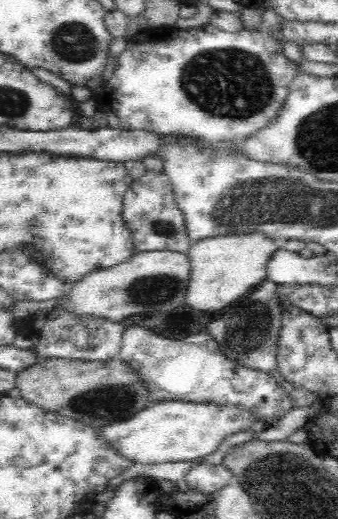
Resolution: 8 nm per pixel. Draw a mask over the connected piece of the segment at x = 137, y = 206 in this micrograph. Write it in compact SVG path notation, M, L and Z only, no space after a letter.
M146 172L141 178L134 179L131 190L127 190L124 197L124 220L134 231L135 252L149 252L153 250L171 250L173 252L187 252L193 241L189 237L183 212L174 200L168 176L161 172Z

